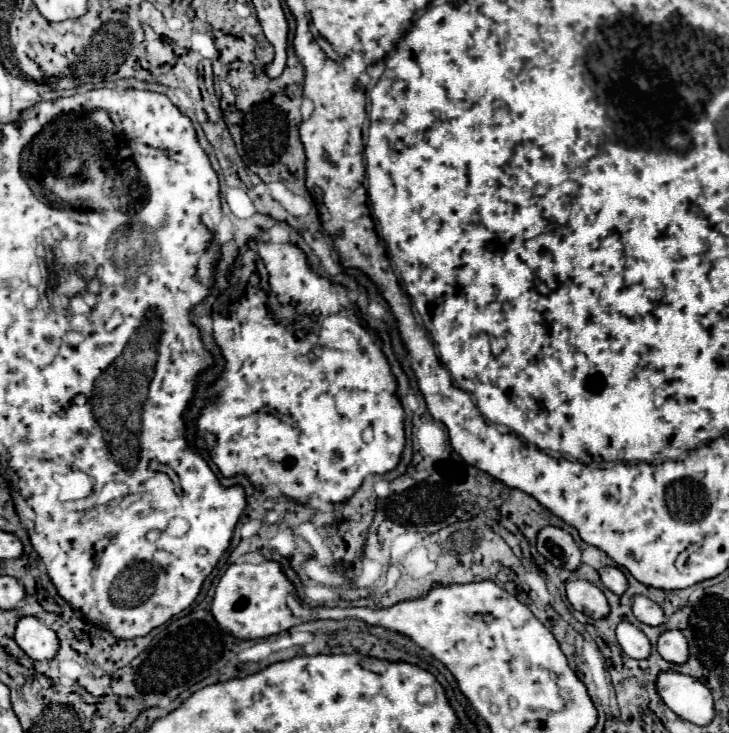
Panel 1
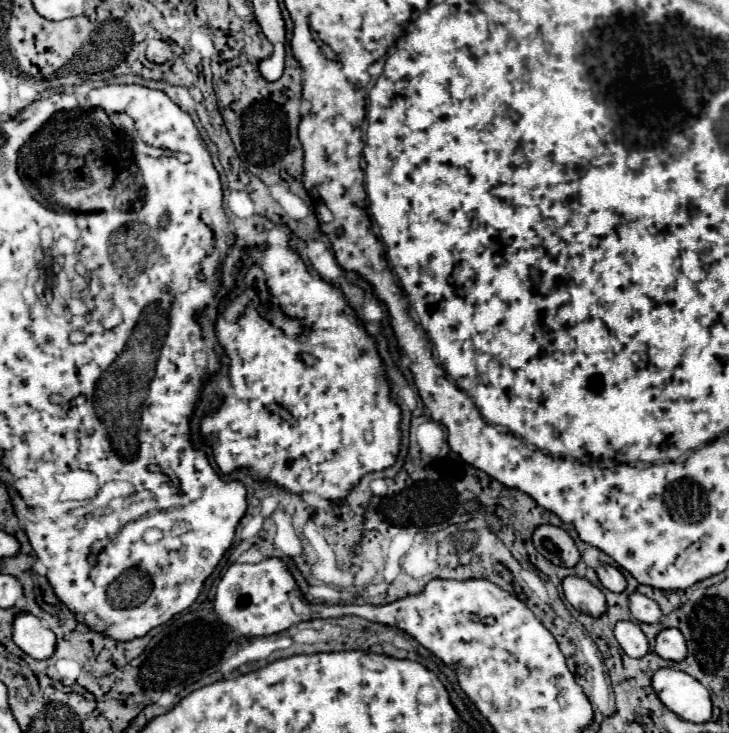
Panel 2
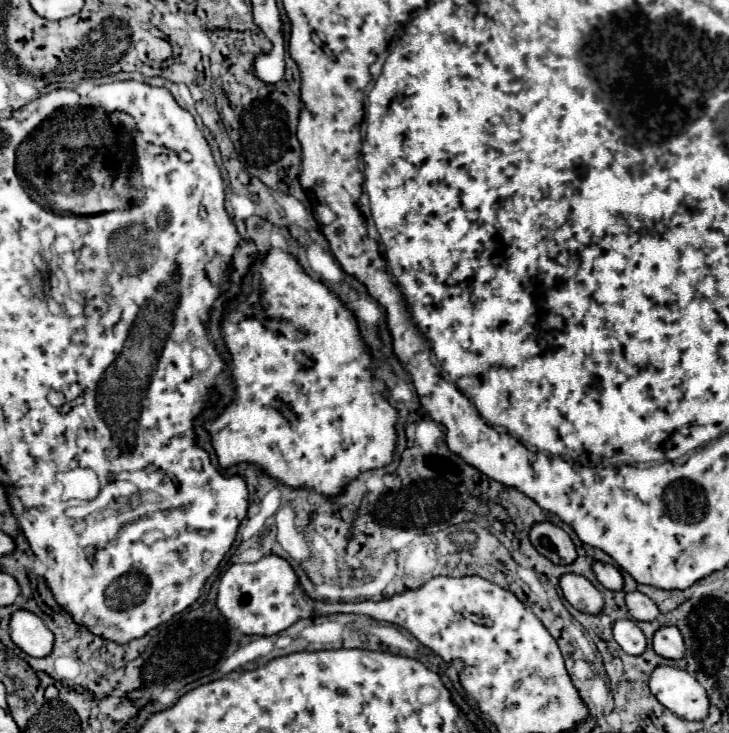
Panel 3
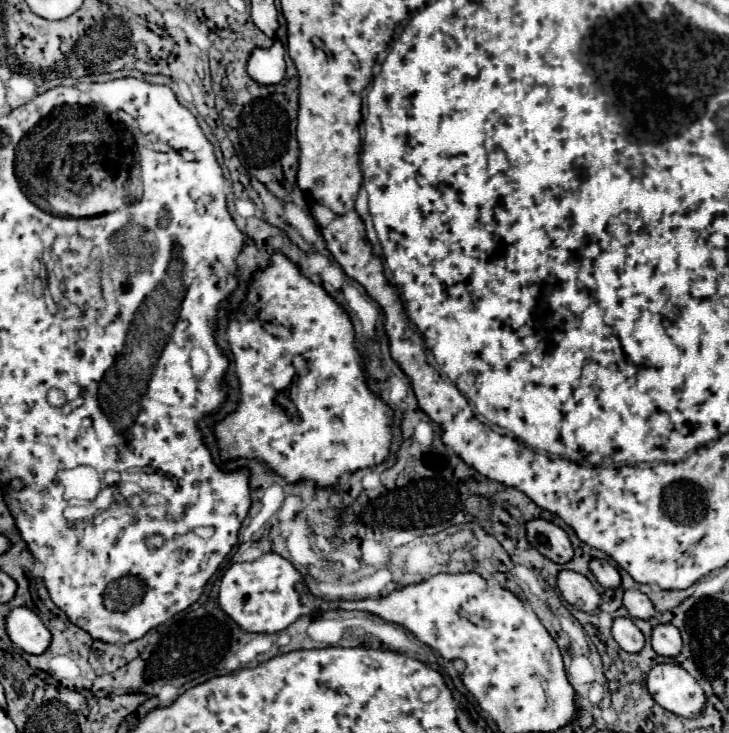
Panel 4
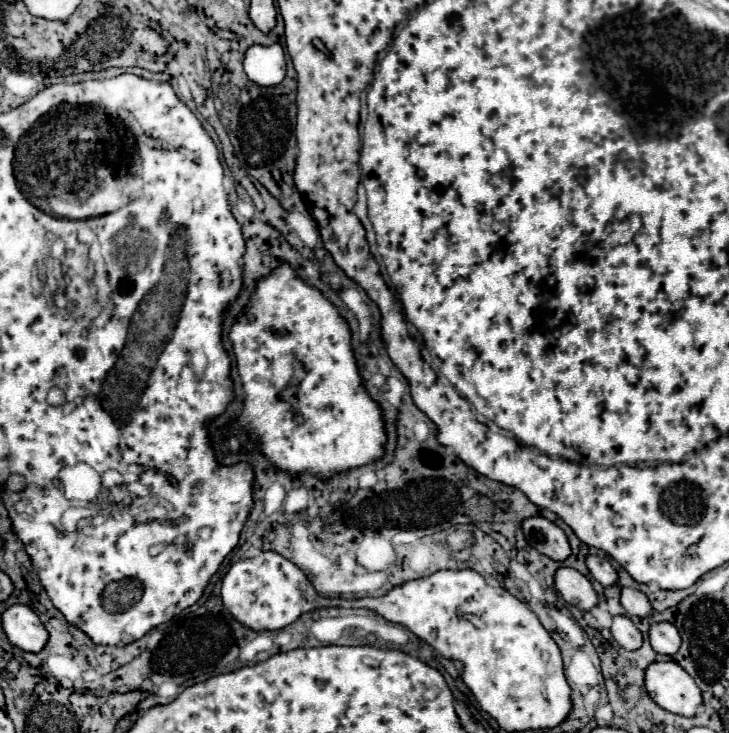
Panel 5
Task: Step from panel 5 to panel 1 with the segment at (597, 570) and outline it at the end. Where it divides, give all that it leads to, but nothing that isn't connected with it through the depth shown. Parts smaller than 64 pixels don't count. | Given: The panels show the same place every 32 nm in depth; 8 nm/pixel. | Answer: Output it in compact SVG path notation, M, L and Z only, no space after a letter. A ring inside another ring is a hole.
M600 568L600 578L608 590L622 596L628 588L628 580L620 568Z

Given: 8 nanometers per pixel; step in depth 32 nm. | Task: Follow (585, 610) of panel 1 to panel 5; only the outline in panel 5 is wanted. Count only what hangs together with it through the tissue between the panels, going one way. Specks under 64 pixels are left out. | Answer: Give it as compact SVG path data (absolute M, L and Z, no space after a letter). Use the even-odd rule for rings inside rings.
M560 568L556 572L556 590L568 604L580 610L592 610L598 604L598 594L590 580L574 568Z

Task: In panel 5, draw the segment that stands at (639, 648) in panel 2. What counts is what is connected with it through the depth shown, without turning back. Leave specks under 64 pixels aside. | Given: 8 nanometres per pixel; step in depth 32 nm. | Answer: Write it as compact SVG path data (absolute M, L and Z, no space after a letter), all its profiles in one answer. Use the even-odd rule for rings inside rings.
M616 616L616 620L612 622L612 636L614 640L626 648L626 650L638 650L642 646L642 634L640 630L632 624L632 620L628 616Z

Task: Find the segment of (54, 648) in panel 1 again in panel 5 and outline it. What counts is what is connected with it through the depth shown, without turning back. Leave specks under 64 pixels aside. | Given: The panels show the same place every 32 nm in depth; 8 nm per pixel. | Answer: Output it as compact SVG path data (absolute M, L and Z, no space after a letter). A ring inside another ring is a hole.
M24 604L10 606L2 614L2 626L8 640L26 652L40 652L50 638L36 612Z

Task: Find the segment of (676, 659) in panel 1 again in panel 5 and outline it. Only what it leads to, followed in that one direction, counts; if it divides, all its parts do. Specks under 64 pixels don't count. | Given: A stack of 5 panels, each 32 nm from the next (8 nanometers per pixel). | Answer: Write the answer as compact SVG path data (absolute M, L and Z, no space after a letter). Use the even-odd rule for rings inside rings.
M658 622L650 628L650 644L658 654L672 656L680 648L680 634L674 624L670 622Z

